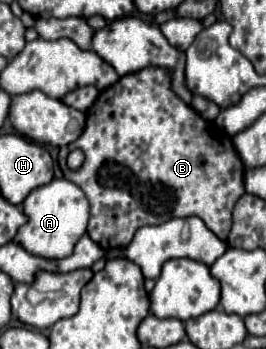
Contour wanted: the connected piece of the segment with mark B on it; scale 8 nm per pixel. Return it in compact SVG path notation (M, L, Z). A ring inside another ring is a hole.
M145 68L119 78L113 86L99 92L97 100L85 114L85 130L75 142L61 148L59 168L69 182L77 184L85 192L91 204L87 234L93 238L93 242L97 242L103 250L123 248L131 242L137 228L145 224L163 224L171 218L189 216L201 218L219 240L227 240L233 206L245 194L245 166L231 142L231 136L217 130L217 126L213 128L211 122L203 120L193 108L189 110L189 106L181 102L177 94L173 94L167 70ZM75 148L83 150L85 154L85 162L77 172L69 170L65 164L67 154Z

